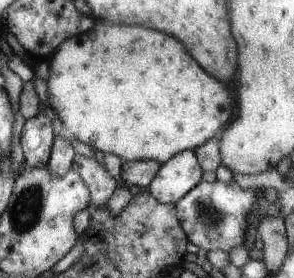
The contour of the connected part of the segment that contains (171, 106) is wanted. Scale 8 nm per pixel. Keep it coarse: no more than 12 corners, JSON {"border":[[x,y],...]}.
{"border":[[98,22],[48,60],[64,130],[122,161],[194,151],[230,88],[164,32]]}

